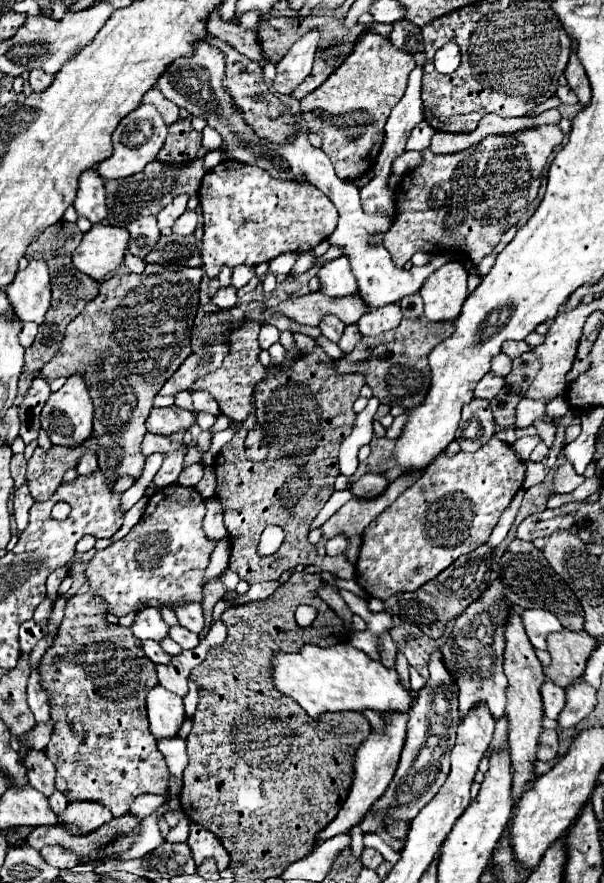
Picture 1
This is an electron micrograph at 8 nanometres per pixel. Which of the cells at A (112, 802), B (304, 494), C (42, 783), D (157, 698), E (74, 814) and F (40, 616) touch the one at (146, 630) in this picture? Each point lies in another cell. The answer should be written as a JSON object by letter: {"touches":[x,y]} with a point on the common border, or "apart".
{"A":{"touches":[133,634]},"B":"apart","C":"apart","D":"apart","E":"apart","F":"apart"}

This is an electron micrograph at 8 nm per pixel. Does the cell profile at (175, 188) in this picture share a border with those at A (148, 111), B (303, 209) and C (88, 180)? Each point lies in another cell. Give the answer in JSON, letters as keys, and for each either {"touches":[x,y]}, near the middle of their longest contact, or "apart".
{"A":{"touches":[133,174]},"B":{"touches":[200,183]},"C":{"touches":[105,201]}}

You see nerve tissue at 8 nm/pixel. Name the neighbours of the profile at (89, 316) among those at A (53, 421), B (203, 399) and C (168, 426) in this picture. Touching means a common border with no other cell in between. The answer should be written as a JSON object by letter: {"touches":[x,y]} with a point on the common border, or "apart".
{"A":{"touches":[89,396]},"B":"apart","C":{"touches":[146,419]}}

